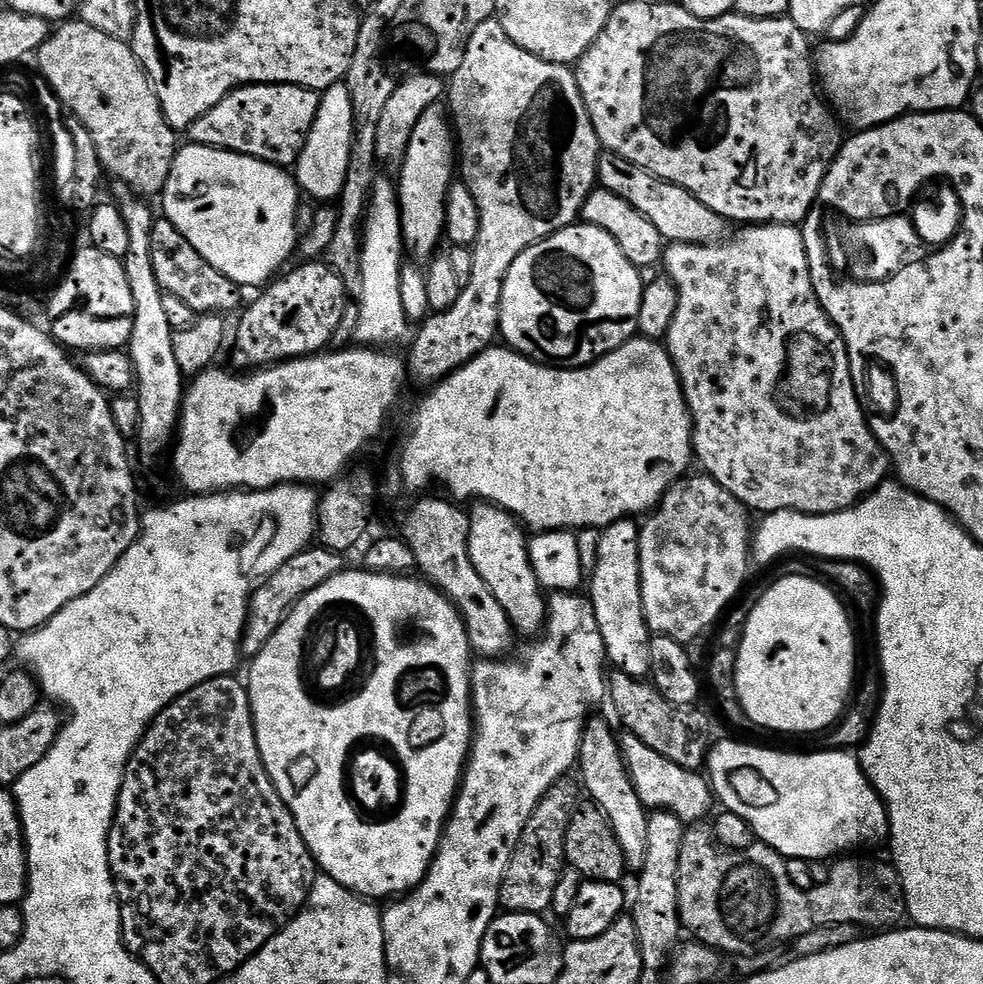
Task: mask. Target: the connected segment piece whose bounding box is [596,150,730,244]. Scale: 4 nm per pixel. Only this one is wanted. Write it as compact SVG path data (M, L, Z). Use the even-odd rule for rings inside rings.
M601 151L596 178L599 187L610 190L610 194L618 194L618 198L626 198L638 214L650 218L668 244L714 244L725 239L729 231L729 221L714 214L710 206L702 206L694 194L650 174L650 170L642 170L642 166L634 166L634 162L626 162L626 158L613 152Z

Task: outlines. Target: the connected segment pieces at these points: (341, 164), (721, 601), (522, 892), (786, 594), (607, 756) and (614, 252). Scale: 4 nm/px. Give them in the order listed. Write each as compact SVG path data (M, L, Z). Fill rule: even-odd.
M341 82L323 89L314 126L304 143L294 165L294 179L301 193L313 196L316 202L332 202L339 197L346 182L346 170L350 166L352 141L356 139L356 115L352 95L347 83Z
M707 474L692 475L681 476L668 487L659 510L653 511L640 529L640 581L648 630L681 642L702 635L739 594L750 569L750 533L754 528L749 509L720 485L720 481Z
M565 778L550 786L548 793L538 802L534 814L530 814L500 883L501 909L537 914L547 913L551 909L554 889L566 867L566 830L570 826L570 818L574 818L576 809L582 803L582 788L577 781L576 784L572 778Z
M784 576L777 584L772 584L760 596L760 601L752 608L748 621L744 624L744 637L736 648L736 693L742 710L749 721L760 728L769 728L772 732L820 732L831 729L844 714L848 695L852 693L852 682L858 675L856 669L856 636L852 633L852 620L848 617L849 609L845 601L829 585L819 578L808 576Z
M589 719L584 726L584 737L580 743L578 772L584 775L583 787L591 799L608 815L610 826L622 846L624 863L629 869L638 870L646 862L646 826L649 809L639 800L632 785L628 768L621 752L621 741L612 733L612 728L604 720Z
M577 222L514 258L514 266L510 266L504 279L499 335L512 351L538 364L554 368L586 368L637 335L636 319L638 306L642 306L643 289L639 270L632 265L630 258L626 258L622 246L618 246L606 230Z

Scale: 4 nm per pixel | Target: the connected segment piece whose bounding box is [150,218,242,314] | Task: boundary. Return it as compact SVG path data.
M153 219L150 234L150 262L154 262L154 275L158 277L158 286L163 292L181 302L186 302L190 310L197 314L229 314L236 307L239 309L241 285L235 284L226 274L214 270L190 242L186 242L186 234L178 230L169 220Z

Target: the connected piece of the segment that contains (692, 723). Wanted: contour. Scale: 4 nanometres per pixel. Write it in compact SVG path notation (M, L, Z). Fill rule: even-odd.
M619 670L613 671L610 676L611 700L625 729L650 749L682 768L700 770L705 767L710 751L708 716L699 712L699 707L670 702L656 689L655 684L644 678L628 676Z

